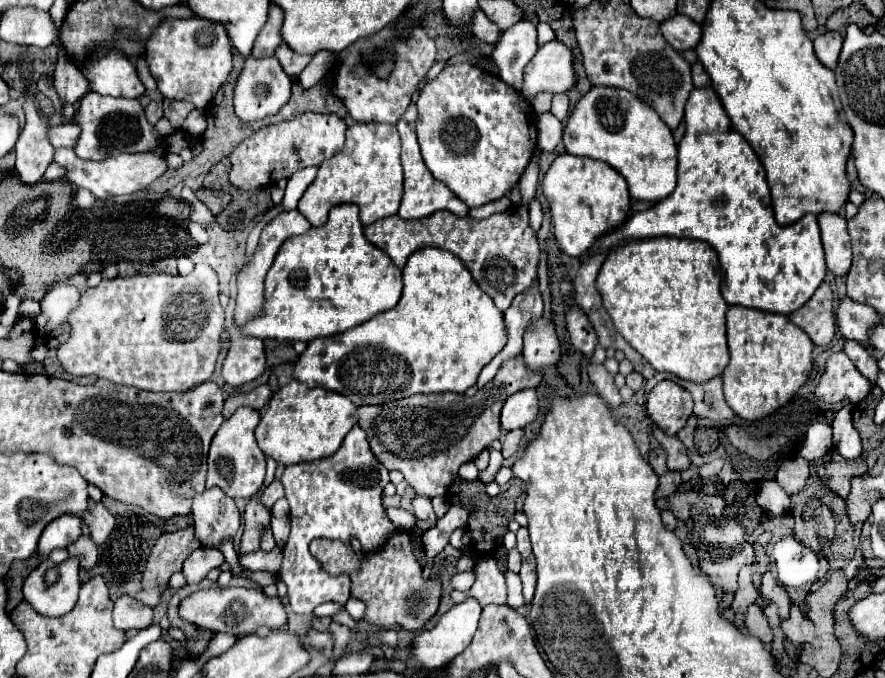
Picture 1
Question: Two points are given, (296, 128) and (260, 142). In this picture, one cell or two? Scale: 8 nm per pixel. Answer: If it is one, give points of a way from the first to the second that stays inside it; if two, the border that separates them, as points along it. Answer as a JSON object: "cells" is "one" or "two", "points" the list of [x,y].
{"cells":"one","points":[[285,137]]}

